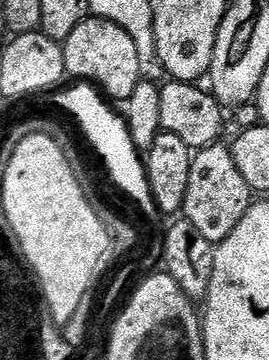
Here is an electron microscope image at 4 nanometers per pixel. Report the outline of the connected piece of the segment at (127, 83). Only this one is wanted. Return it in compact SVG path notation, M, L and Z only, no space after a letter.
M89 16L84 19L74 32L63 42L64 72L69 79L79 80L99 88L109 99L117 98L122 104L138 88L140 83L140 65L138 64L138 48L134 48L134 40L126 36L118 24L107 22L105 18Z

